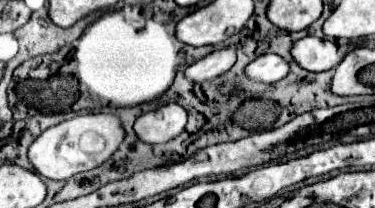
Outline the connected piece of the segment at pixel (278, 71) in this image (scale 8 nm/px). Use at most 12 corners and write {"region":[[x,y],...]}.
{"region":[[273,53],[245,67],[245,75],[259,83],[277,83],[289,73],[287,61]]}

